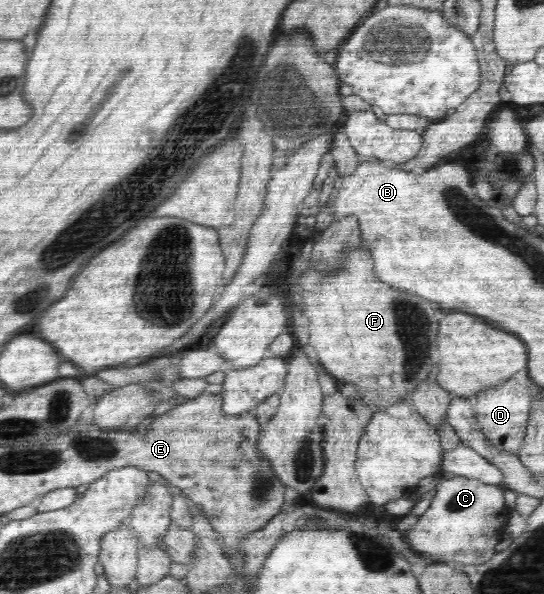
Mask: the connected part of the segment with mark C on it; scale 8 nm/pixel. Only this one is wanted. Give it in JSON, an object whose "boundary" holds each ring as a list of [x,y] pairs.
{"boundary":[[[437,476],[436,492],[429,508],[416,521],[407,521],[403,539],[410,548],[419,552],[426,562],[439,560],[452,565],[483,564],[494,555],[493,542],[485,534],[487,518],[505,512],[505,488],[490,485],[476,478]]]}

